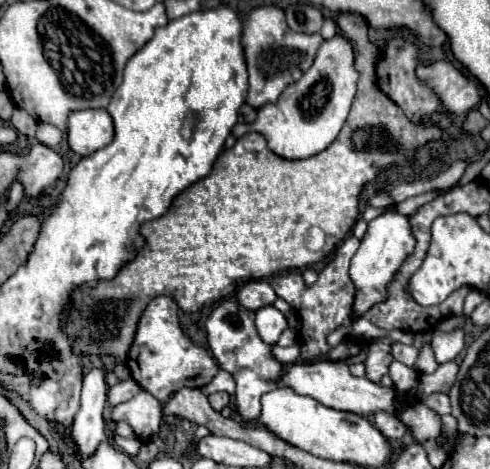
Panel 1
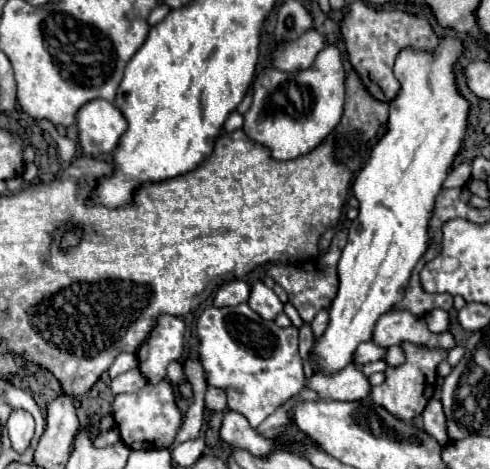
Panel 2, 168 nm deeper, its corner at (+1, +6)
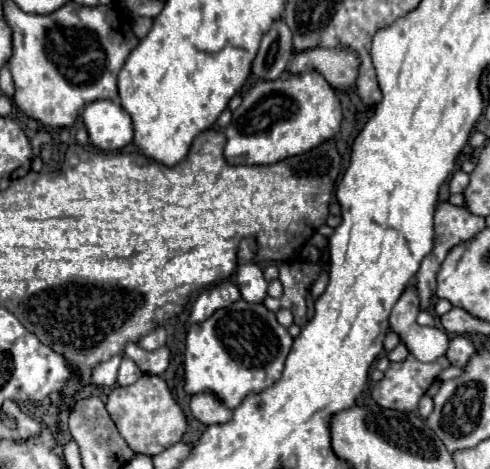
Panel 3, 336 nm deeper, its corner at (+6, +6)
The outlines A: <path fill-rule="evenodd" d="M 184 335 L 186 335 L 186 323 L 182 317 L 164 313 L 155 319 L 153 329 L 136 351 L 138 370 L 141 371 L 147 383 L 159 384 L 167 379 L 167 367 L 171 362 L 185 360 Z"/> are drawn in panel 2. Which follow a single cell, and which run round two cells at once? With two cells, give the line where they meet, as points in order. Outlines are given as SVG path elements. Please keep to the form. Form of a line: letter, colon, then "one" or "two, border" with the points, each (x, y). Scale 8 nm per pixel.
A: one

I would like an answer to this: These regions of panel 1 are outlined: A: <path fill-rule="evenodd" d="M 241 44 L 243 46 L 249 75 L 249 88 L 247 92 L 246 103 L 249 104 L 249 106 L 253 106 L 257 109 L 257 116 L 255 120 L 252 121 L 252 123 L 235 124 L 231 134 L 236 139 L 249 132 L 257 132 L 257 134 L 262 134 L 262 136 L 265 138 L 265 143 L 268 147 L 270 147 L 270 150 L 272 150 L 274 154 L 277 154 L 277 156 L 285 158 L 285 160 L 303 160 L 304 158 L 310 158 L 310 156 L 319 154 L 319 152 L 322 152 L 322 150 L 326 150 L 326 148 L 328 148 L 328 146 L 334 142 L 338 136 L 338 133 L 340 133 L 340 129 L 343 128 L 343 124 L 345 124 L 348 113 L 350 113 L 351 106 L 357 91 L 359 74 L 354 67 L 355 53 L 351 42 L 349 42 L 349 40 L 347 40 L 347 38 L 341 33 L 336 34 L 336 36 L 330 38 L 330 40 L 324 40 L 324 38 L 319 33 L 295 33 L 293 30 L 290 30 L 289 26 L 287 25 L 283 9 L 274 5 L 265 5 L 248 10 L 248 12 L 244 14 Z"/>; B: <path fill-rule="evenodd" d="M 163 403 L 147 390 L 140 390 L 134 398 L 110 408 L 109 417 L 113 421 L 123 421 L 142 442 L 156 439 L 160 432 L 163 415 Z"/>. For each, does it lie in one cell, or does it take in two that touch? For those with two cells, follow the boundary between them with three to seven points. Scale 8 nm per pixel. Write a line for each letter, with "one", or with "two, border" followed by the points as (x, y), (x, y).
A: two, border (324, 40), (309, 68), (292, 81), (273, 102), (267, 101), (256, 108)
B: one

